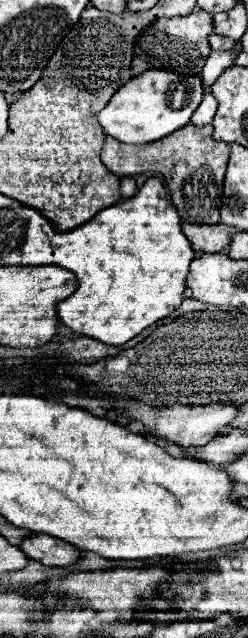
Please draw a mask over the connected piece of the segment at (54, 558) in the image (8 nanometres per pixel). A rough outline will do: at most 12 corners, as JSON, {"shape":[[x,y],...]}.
{"shape":[[48,534],[22,540],[22,552],[46,566],[74,566],[80,550]]}

